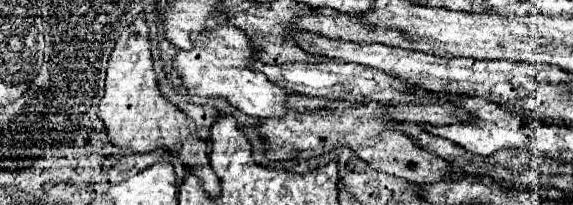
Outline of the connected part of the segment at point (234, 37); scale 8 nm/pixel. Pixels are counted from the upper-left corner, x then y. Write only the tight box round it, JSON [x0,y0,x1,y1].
[174,26,292,118]

